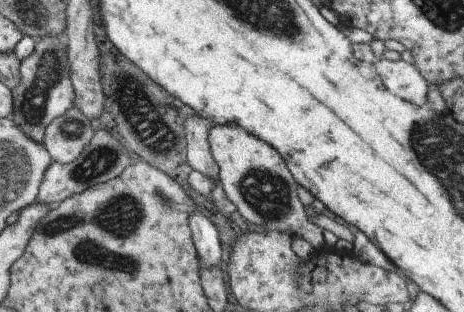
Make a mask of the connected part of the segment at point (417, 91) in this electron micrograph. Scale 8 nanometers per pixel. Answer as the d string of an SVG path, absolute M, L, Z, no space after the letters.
M381 57L373 64L375 72L379 76L385 78L385 86L399 98L407 100L416 106L426 106L428 105L428 93L429 93L429 83L428 81L421 76L421 72L417 70L414 65L405 62L405 60L387 60L387 58Z

